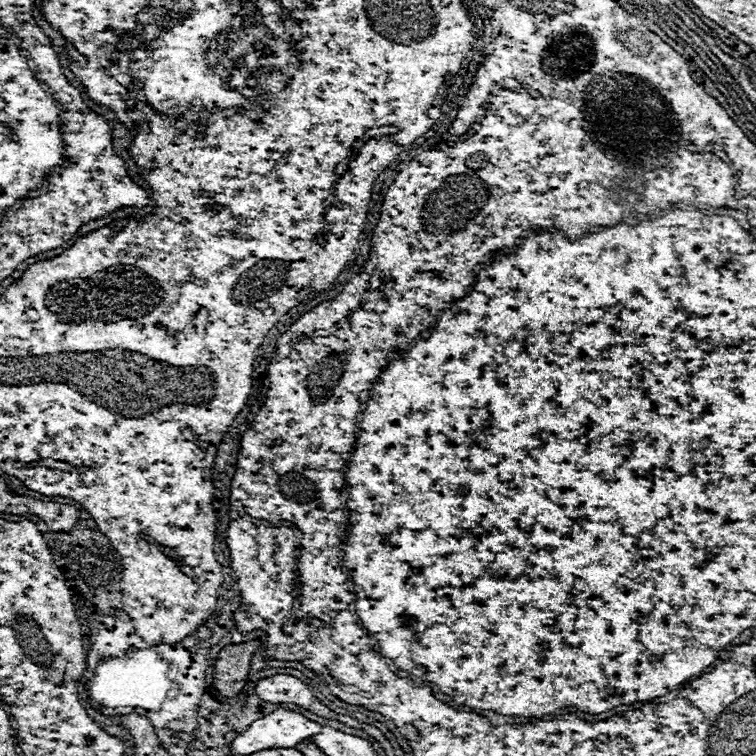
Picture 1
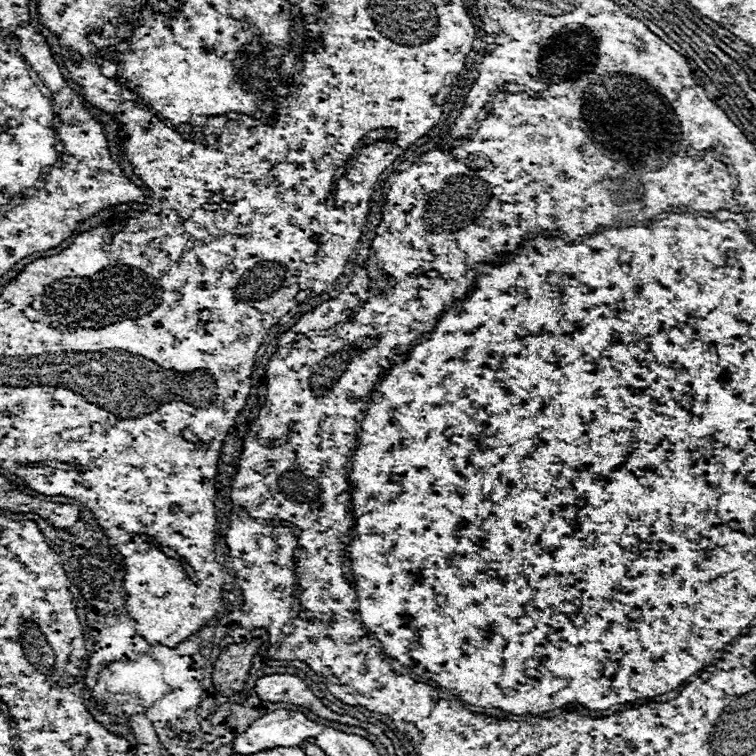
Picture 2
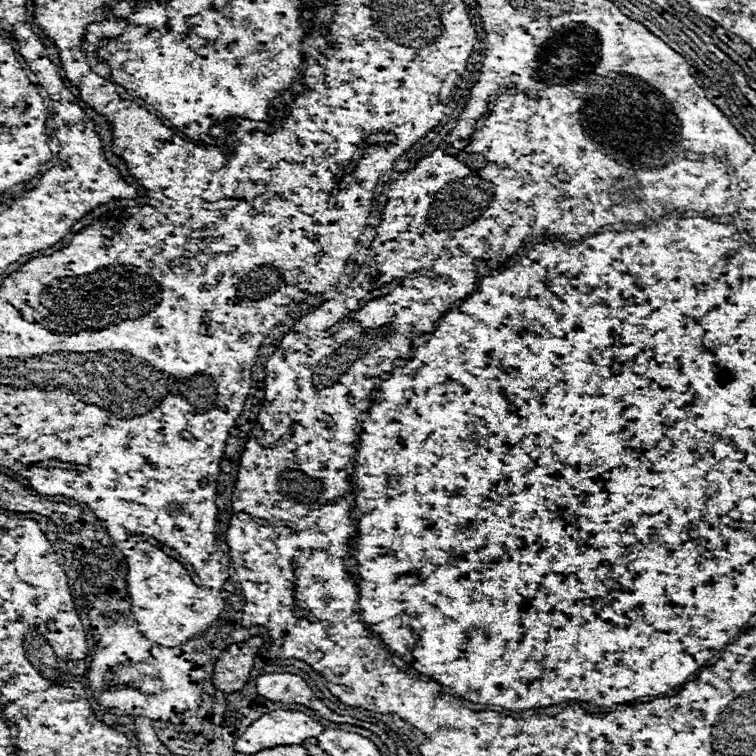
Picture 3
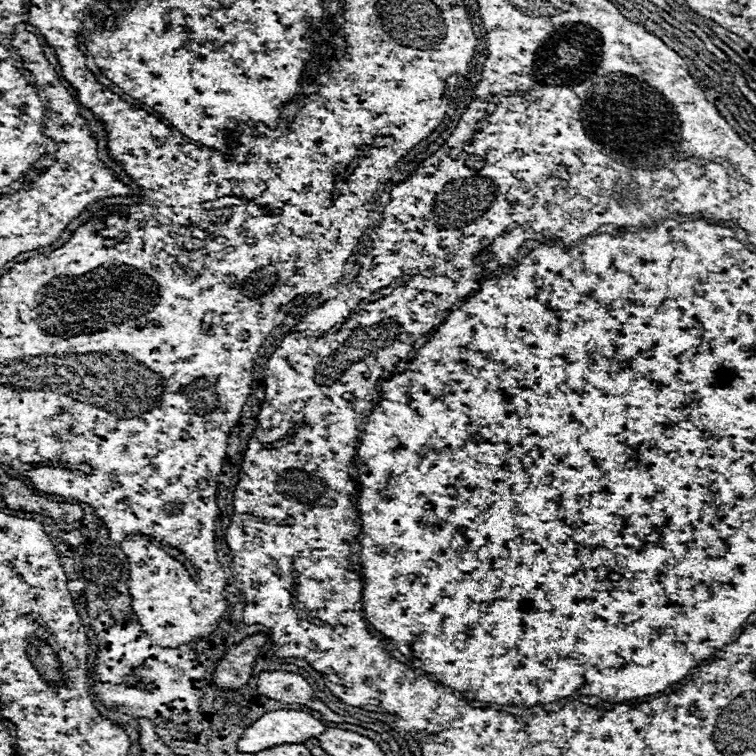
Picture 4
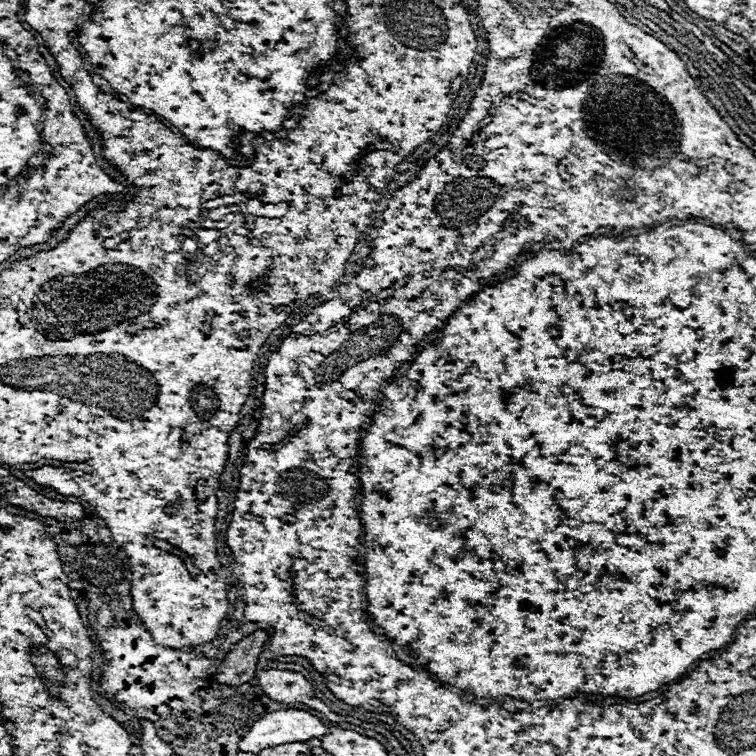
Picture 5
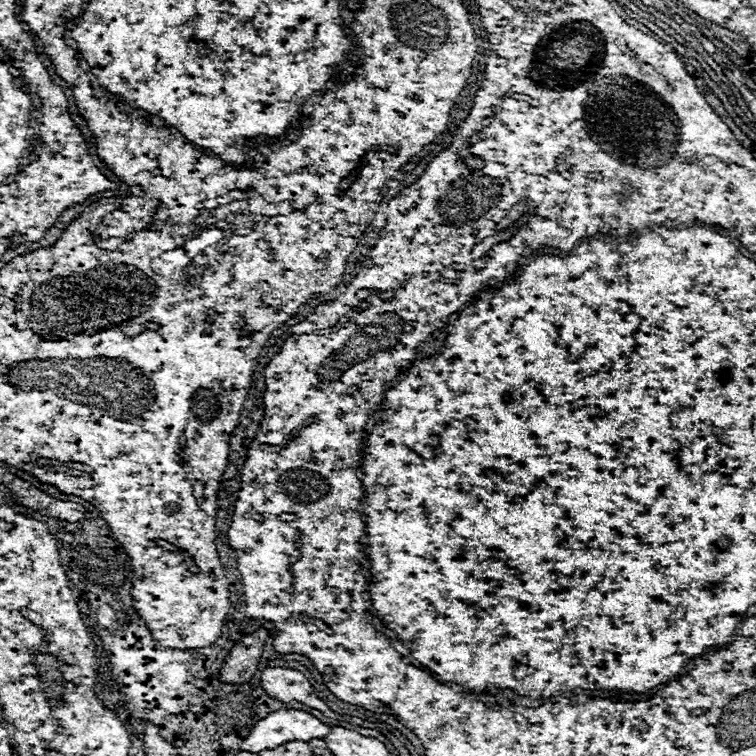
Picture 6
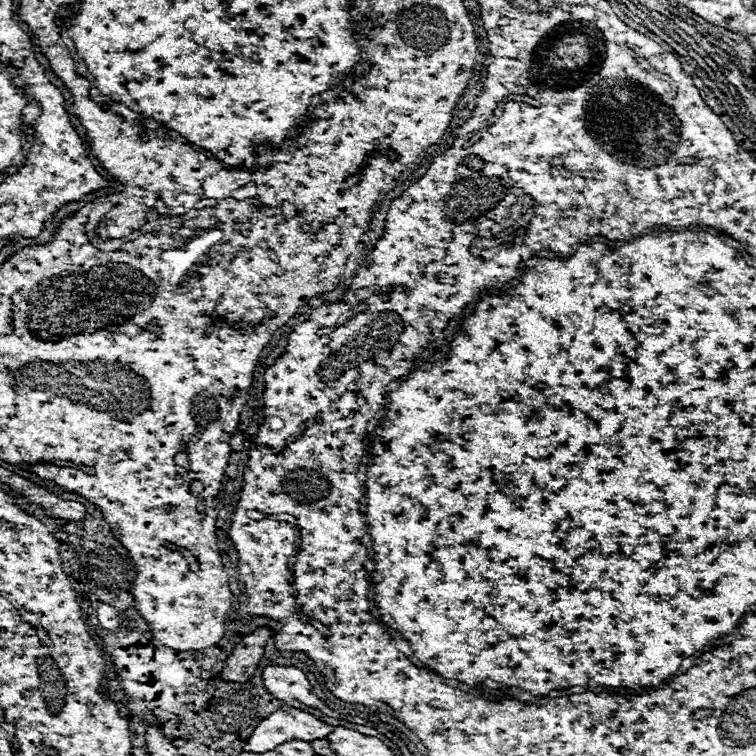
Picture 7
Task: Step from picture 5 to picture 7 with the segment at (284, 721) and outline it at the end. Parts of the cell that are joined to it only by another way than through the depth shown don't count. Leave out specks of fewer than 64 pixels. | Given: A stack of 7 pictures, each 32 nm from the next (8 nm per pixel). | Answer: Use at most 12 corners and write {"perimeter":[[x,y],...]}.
{"perimeter":[[298,708],[276,710],[244,742],[268,752],[290,740],[324,740],[334,726]]}

